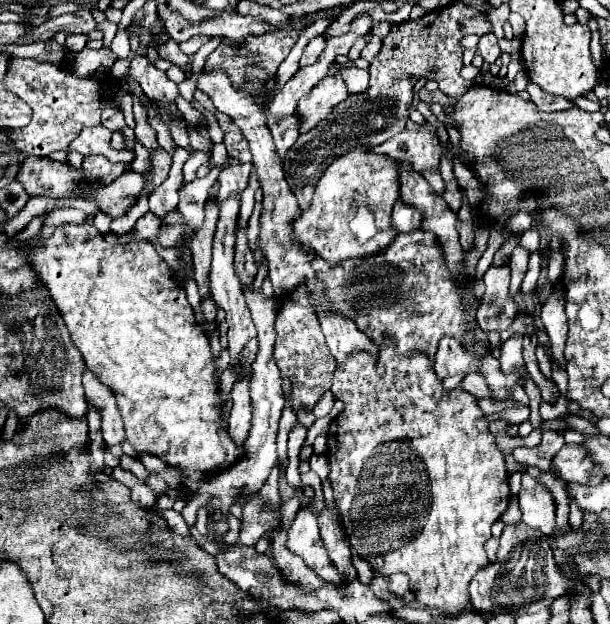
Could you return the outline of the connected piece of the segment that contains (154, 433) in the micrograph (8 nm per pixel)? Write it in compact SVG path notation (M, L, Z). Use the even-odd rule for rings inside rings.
M61 224L53 230L51 236L43 236L43 234L37 234L33 236L21 250L19 250L19 256L23 256L29 264L29 268L37 274L39 282L49 290L51 294L51 300L55 302L69 334L71 334L71 340L73 344L79 348L87 368L105 384L113 390L115 394L115 400L117 400L117 408L121 412L121 418L123 418L123 424L125 424L125 436L127 440L133 444L133 448L137 452L149 452L149 454L155 454L159 458L163 458L167 464L171 466L179 466L183 470L187 468L195 468L199 472L215 472L217 468L227 468L229 464L233 464L243 448L237 446L227 430L223 428L221 420L219 420L219 414L221 414L221 402L217 400L217 378L215 378L215 356L211 354L211 348L209 348L209 338L207 334L203 336L203 328L195 322L195 312L191 308L191 304L187 302L187 294L185 294L185 288L181 284L177 284L177 274L175 270L157 254L155 246L147 240L135 240L135 242L127 242L127 244L115 244L111 246L107 240L105 240L105 234L97 232L93 226L89 224Z

